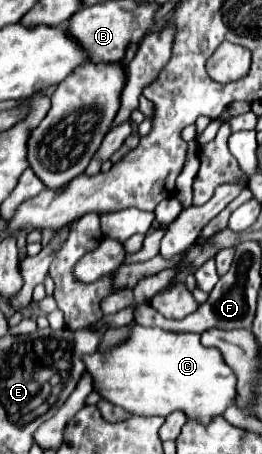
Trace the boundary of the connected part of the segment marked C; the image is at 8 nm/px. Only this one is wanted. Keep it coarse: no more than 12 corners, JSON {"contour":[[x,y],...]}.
{"contour":[[131,325],[83,355],[93,391],[133,415],[209,421],[235,375],[197,333]]}

